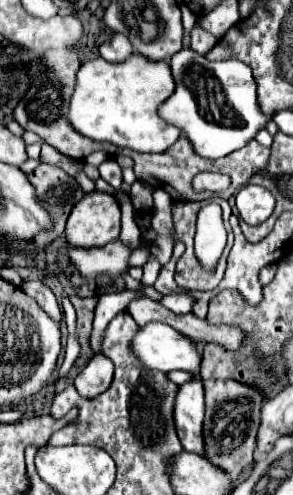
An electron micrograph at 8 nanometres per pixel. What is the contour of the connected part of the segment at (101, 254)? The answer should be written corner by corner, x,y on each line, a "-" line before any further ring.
112,241
106,247
96,247
96,249
72,249
66,247
66,257
76,263
78,271
88,277
96,279
96,275
108,273
112,279
118,279
124,271
128,271
128,257
130,249
122,245
122,241

